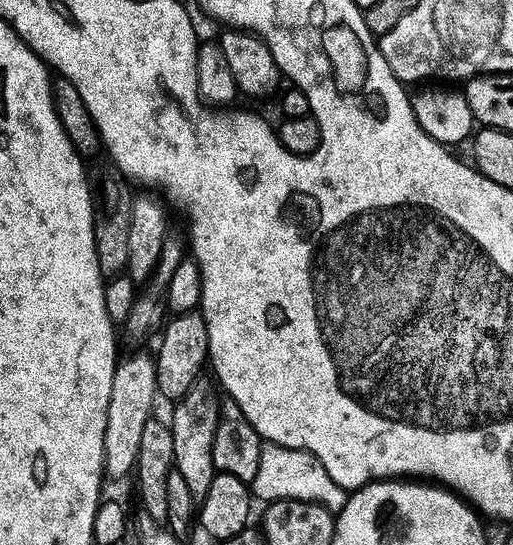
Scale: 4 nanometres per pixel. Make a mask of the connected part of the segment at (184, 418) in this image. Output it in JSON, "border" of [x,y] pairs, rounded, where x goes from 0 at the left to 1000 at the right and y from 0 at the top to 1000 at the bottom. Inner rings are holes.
{"border":[[[404,697],[382,701],[378,712],[361,728],[351,730],[339,747],[341,761],[329,767],[329,780],[341,820],[341,850],[382,923],[392,925],[400,910],[407,910],[407,895],[415,895],[421,859],[415,851],[415,807],[423,807],[423,778],[427,776],[429,732],[419,732],[421,710],[409,708]]]}

